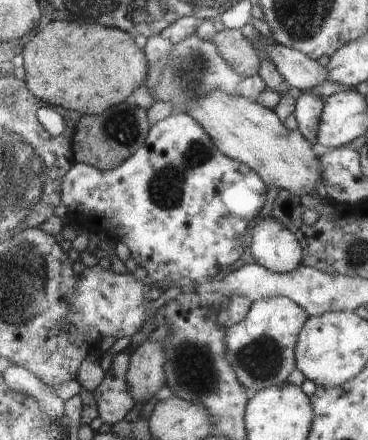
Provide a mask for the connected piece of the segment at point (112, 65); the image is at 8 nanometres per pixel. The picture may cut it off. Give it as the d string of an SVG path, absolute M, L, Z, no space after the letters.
M78 20L52 21L42 28L25 47L24 67L30 88L44 101L54 107L64 107L83 115L101 115L116 105L132 99L132 94L147 84L149 66L146 52L134 40L132 33L118 27L100 23L82 23Z

